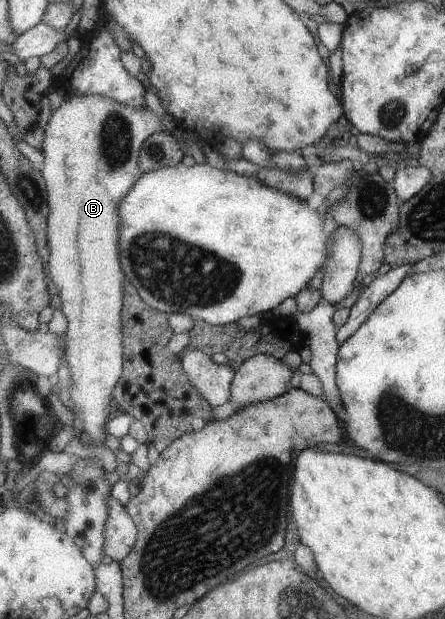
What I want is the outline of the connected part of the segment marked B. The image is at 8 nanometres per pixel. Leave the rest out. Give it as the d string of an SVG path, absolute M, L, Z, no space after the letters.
M71 94L66 95L60 106L52 112L49 123L44 133L43 154L45 155L45 163L41 171L48 185L48 194L50 195L50 221L48 225L48 241L51 250L51 257L47 263L49 276L55 285L59 288L59 297L61 297L61 311L67 317L67 331L64 339L66 345L66 357L69 371L72 377L72 389L70 390L70 398L74 402L73 411L80 413L82 421L81 432L86 432L91 437L91 442L87 445L90 449L92 445L102 446L103 439L107 439L108 434L105 433L105 423L109 421L109 413L112 409L116 409L115 401L112 399L115 386L118 384L120 373L122 372L122 334L121 334L121 309L124 305L121 300L123 289L121 287L121 279L125 277L121 269L119 261L119 202L126 193L133 187L135 181L143 172L138 168L138 153L141 151L143 143L155 132L170 131L175 129L177 125L175 119L169 114L163 113L160 117L153 114L151 110L143 106L128 106L120 101L103 97L99 94Z

